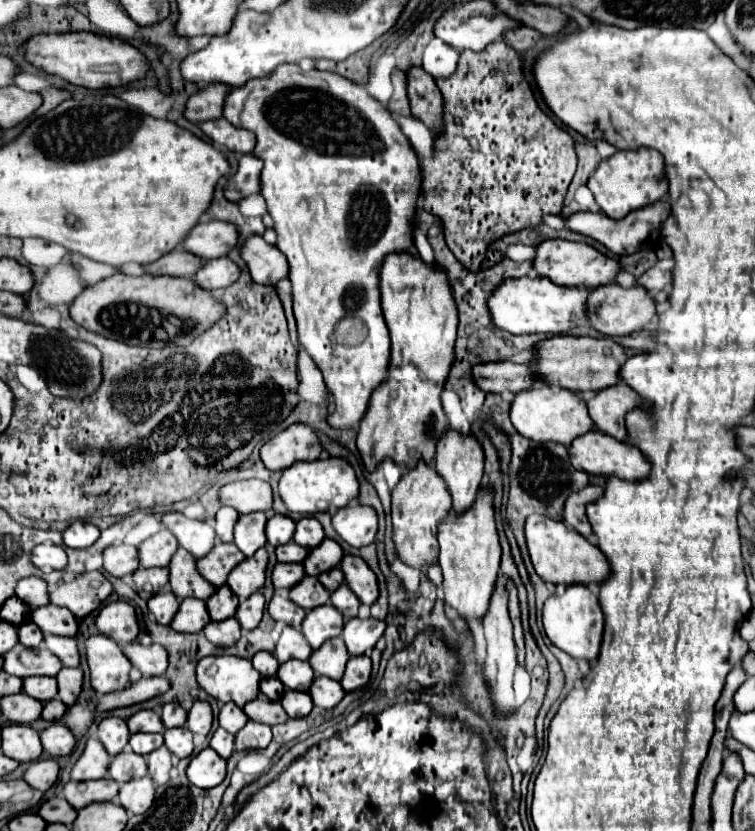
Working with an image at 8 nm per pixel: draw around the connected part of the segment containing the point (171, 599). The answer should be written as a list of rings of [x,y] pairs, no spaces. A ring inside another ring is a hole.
[[[161,592],[159,596],[153,596],[147,602],[147,606],[149,606],[149,612],[153,614],[155,622],[169,624],[173,620],[177,608],[179,608],[179,600],[177,600],[177,596],[173,592]]]

